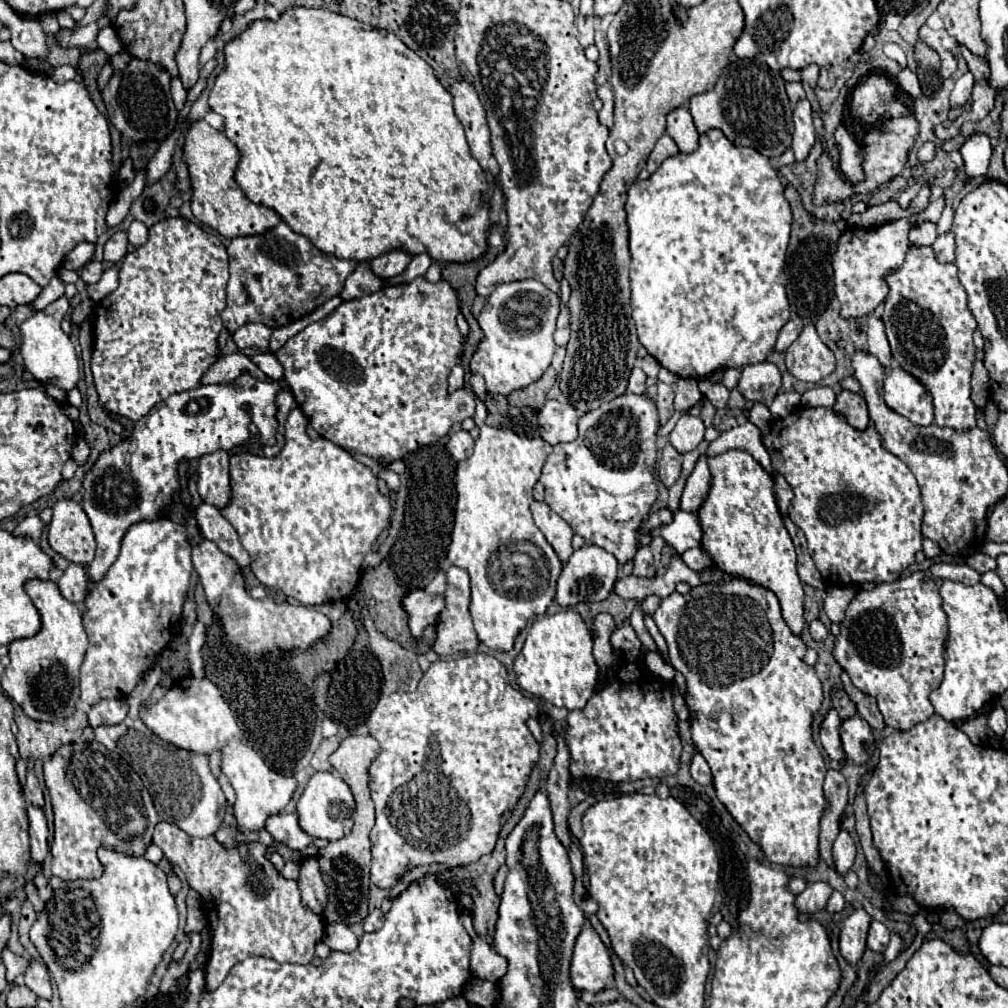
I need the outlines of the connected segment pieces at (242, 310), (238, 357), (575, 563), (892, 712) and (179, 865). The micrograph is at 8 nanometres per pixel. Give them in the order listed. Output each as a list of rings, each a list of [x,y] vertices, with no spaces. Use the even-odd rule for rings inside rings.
[[[285,221],[267,233],[233,239],[227,253],[231,279],[227,285],[227,309],[221,313],[221,319],[231,333],[245,323],[265,323],[277,329],[309,315],[339,295],[345,279],[357,267],[357,261],[321,253],[305,235],[295,233]]]
[[[233,353],[233,355],[225,355],[225,357],[217,359],[207,369],[201,383],[203,385],[209,385],[209,383],[233,383],[235,377],[239,377],[243,371],[255,375],[255,379],[267,379],[267,375],[263,375],[259,371],[259,367],[251,361],[251,357],[247,357],[243,353]]]
[[[583,545],[581,549],[577,549],[571,555],[571,559],[567,561],[567,567],[563,567],[563,573],[557,581],[555,599],[561,607],[573,607],[577,603],[603,601],[613,591],[617,577],[619,577],[619,563],[611,553],[607,553],[595,545]]]
[[[911,573],[893,583],[877,583],[871,589],[861,589],[851,607],[847,607],[845,619],[841,621],[841,633],[837,635],[833,657],[849,673],[853,685],[873,697],[887,727],[907,731],[915,725],[927,721],[935,711],[929,701],[929,693],[937,689],[943,681],[945,669],[945,639],[947,639],[947,613],[943,611],[943,601],[935,581],[923,573]]]
[[[161,821],[155,827],[153,843],[165,853],[169,863],[173,863],[173,867],[183,873],[189,887],[201,895],[205,915],[213,931],[211,957],[209,957],[209,963],[205,965],[205,991],[215,991],[225,981],[233,965],[245,961],[247,957],[263,955],[277,963],[303,963],[303,965],[313,961],[315,945],[323,939],[325,923],[319,915],[315,915],[311,909],[303,905],[297,881],[285,879],[277,871],[277,867],[267,859],[267,845],[259,841],[251,841],[251,843],[227,847],[219,843],[215,835],[205,837],[205,839],[191,837],[179,827],[165,821]]]

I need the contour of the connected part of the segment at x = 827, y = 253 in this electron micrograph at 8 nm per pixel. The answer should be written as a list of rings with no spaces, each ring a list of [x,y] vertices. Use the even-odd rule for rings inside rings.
[[[791,185],[785,189],[785,199],[789,201],[793,211],[793,229],[791,229],[791,241],[789,241],[787,265],[785,265],[785,273],[789,281],[787,297],[789,297],[789,305],[793,313],[797,313],[801,319],[815,319],[827,311],[829,303],[835,297],[833,279],[831,279],[831,253],[835,251],[835,243],[839,235],[845,231],[847,223],[845,221],[827,223],[827,221],[811,217],[803,209],[799,193]]]

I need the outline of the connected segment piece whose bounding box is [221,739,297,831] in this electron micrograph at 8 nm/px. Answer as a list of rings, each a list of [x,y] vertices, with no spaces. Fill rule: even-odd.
[[[231,739],[221,749],[221,771],[227,775],[227,779],[231,781],[233,789],[237,793],[233,811],[235,811],[237,827],[241,831],[251,831],[251,829],[263,827],[265,819],[269,815],[285,809],[285,805],[289,803],[289,799],[293,797],[293,793],[297,789],[297,779],[293,775],[287,777],[287,775],[281,775],[281,773],[273,771],[271,767],[267,767],[263,757],[249,743],[243,743],[241,739]]]

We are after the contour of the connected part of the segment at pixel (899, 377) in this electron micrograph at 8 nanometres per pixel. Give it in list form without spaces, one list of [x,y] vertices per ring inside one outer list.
[[[893,369],[885,377],[883,399],[889,409],[907,417],[915,425],[925,427],[935,419],[931,395],[927,395],[927,389],[917,379],[911,379],[911,375],[907,375],[903,369]]]

